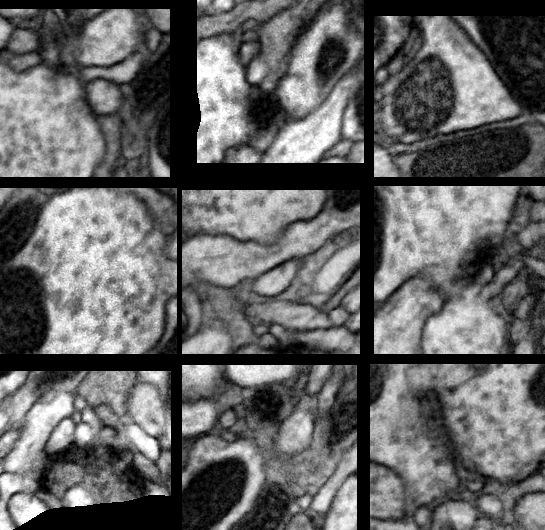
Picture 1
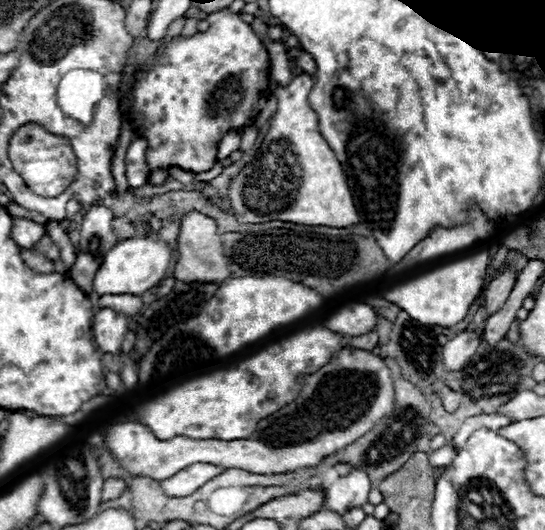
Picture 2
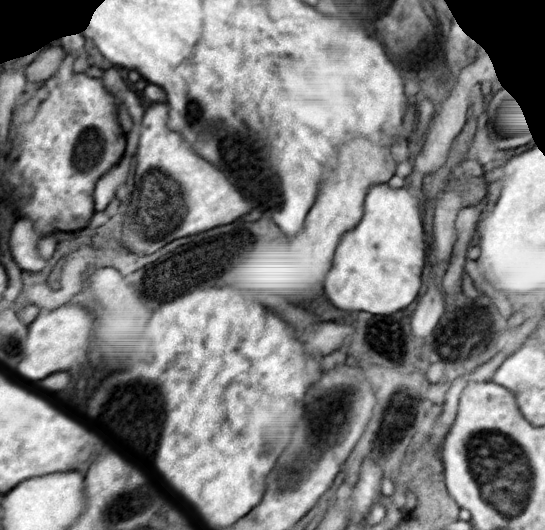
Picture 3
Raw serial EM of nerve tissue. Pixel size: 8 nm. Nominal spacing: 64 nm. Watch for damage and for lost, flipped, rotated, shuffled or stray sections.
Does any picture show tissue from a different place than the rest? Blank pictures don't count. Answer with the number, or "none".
none

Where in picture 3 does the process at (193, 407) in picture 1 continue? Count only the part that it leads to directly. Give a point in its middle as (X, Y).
(326, 338)

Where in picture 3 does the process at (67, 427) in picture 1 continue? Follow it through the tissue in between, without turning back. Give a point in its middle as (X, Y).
(376, 515)

